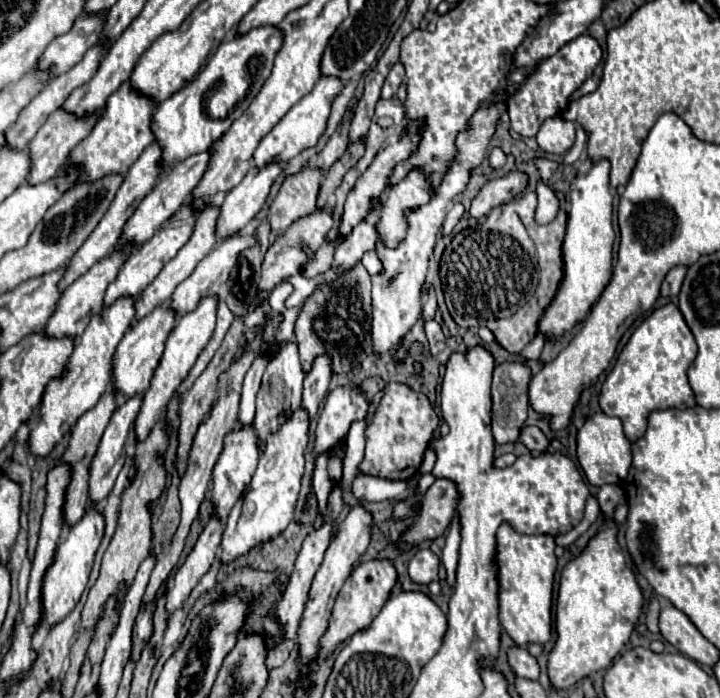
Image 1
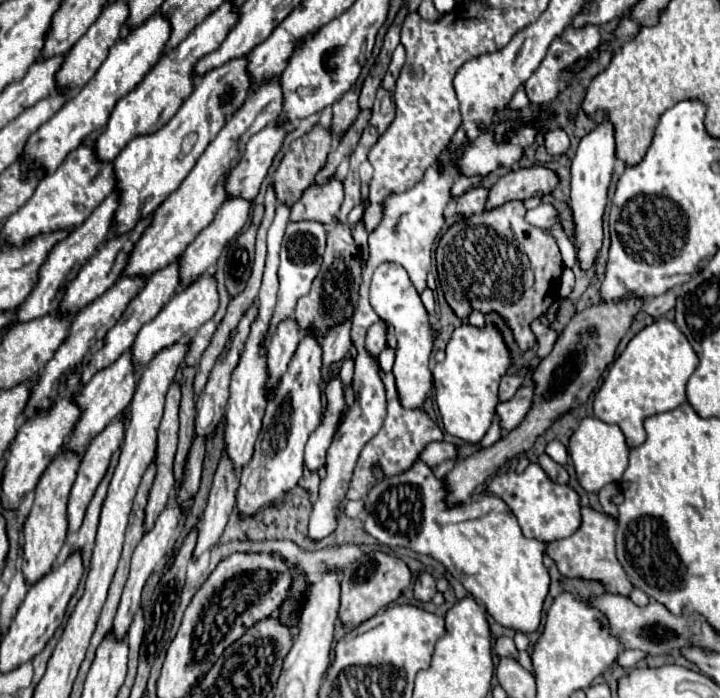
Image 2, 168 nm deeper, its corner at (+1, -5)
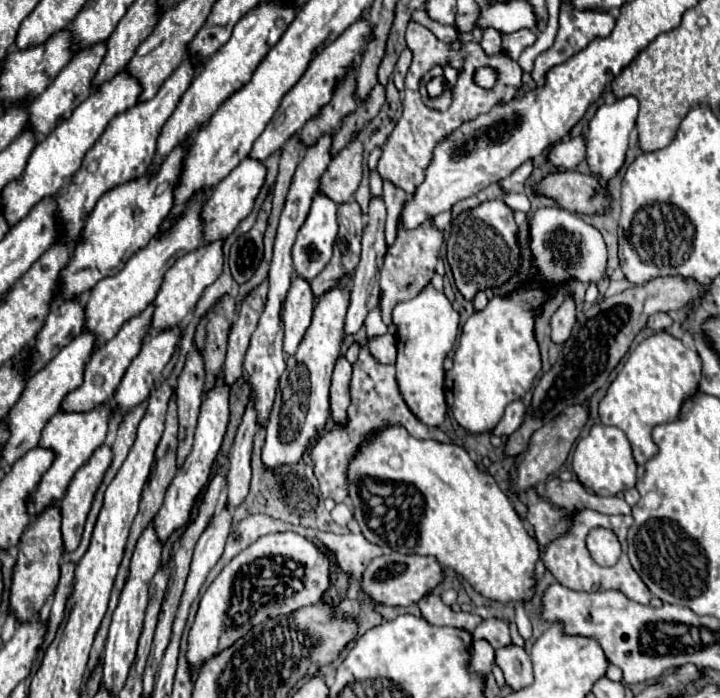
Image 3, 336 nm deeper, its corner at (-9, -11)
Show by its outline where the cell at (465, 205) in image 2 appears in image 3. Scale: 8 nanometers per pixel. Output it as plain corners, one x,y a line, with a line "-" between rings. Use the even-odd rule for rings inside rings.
527,161
525,165
521,165
513,175
509,175
507,179
503,179
501,183
499,183
499,187
503,189
503,193
511,193
511,191
517,191
525,181
527,181
527,177
531,175
531,161

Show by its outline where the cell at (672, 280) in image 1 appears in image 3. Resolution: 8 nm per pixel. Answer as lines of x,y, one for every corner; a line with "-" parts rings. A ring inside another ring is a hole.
655,313
647,321
647,327
651,327
653,331
663,331
663,329
667,329
671,325
673,325
673,319
667,313

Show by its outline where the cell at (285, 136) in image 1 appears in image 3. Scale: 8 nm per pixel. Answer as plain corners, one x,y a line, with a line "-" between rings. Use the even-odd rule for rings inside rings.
247,157
247,159
243,159
243,163
239,163
239,167
235,167
235,171
231,171
231,175
227,175
213,189
213,195
205,203
205,209
203,209
203,223
205,223
205,239
207,241
215,241
215,239
223,239
223,237
231,235
233,229
253,211
255,199
257,199
261,187
265,185
265,177
267,177
267,167
263,165
263,161

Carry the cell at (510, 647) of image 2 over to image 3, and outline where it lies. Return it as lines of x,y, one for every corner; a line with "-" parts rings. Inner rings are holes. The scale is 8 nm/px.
489,619
489,621
483,621
475,631
473,631
473,637
477,639
487,639
495,649
499,647
509,647
513,641
511,641
511,631
509,631
509,625
499,621
499,619

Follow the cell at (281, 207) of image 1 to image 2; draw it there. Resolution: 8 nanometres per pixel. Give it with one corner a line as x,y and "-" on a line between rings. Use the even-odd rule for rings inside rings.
317,123
309,133
305,133
303,137
295,139
291,145
289,145
289,151
285,153
285,157
281,159
277,171
275,171
275,193
277,193
277,199
279,201
285,201
285,205
293,205
293,201
297,201
297,197
301,197
301,193
313,185
315,181
315,173
325,165
325,159
327,159
327,153
331,151
333,147
333,133
329,129
325,129
321,123

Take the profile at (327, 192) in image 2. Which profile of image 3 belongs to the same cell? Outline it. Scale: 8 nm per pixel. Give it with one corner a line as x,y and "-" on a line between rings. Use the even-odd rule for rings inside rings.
355,139
329,163
319,181
319,193
327,195
337,205
349,203
361,183
361,157
363,147

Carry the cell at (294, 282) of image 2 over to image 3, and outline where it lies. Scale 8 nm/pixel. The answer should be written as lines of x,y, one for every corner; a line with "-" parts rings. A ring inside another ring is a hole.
315,195
311,211
309,211
309,215
305,219
305,225
299,229
297,239
293,243
293,269
295,269
297,277
311,281
331,261
333,243
335,243
335,235
337,235
337,217
335,217
335,211
337,211
337,205
331,199
327,199
323,195

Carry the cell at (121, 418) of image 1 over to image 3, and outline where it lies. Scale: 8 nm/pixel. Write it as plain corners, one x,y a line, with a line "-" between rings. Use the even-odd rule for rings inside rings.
101,445
91,455
87,465
83,465
75,473
73,481
67,487
67,493
61,501
61,511
63,511
61,531
63,531
63,543
67,551
75,551
77,545
81,543
81,535
83,535
83,527
85,527
91,503
111,461
113,461
111,447

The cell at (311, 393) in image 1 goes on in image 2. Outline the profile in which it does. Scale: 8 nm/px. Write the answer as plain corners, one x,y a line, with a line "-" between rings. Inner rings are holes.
343,319
341,323
333,325
325,337
321,339
321,349
323,349
323,375
329,375
329,369
333,363
339,363
349,355
351,349
351,319

